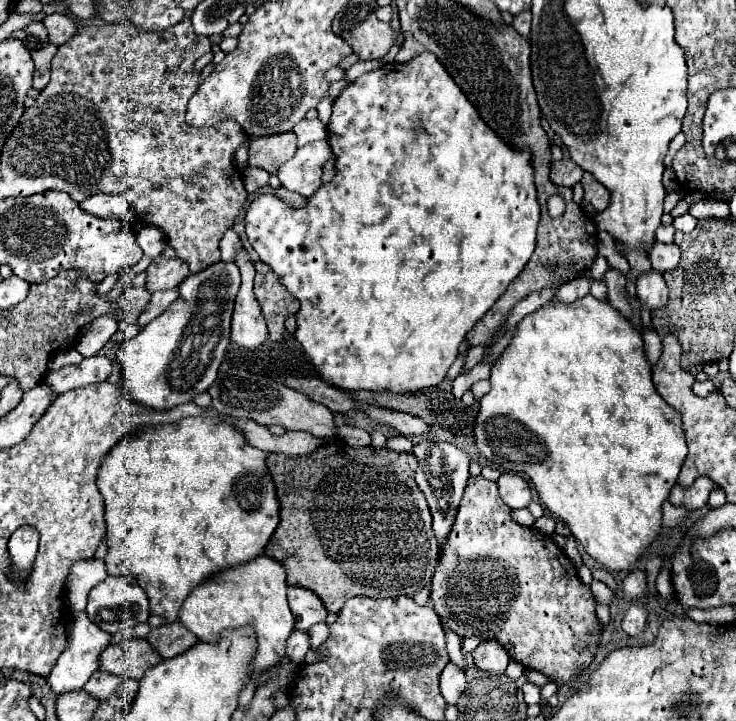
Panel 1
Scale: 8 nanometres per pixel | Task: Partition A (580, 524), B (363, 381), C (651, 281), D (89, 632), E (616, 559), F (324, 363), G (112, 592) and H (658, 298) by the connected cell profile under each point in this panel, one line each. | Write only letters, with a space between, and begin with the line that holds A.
A E
B F
C H
D
G

